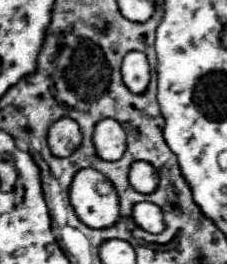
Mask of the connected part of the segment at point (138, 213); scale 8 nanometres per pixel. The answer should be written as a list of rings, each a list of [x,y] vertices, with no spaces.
[[[137,203],[133,207],[133,219],[135,223],[149,231],[149,233],[161,233],[165,229],[165,221],[161,221],[161,209],[153,203]]]

